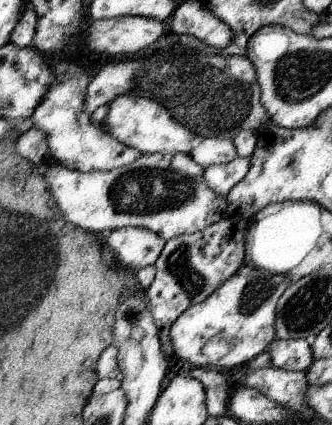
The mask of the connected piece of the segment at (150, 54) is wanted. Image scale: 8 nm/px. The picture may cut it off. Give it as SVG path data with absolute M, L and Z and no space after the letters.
M163 33L156 42L146 48L128 54L126 60L104 66L92 77L86 89L85 111L91 115L98 107L107 105L121 94L150 97L168 108L170 116L202 139L221 138L234 140L242 131L258 131L271 120L263 107L261 86L255 65L247 56L224 56L215 53L205 55L179 41L182 35Z

